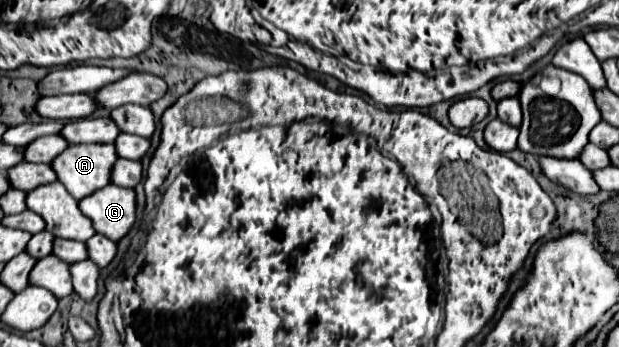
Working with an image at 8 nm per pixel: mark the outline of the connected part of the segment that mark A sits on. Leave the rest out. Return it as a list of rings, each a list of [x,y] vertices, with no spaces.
[[[105,143],[69,145],[51,167],[75,199],[83,199],[111,183],[117,151]]]

